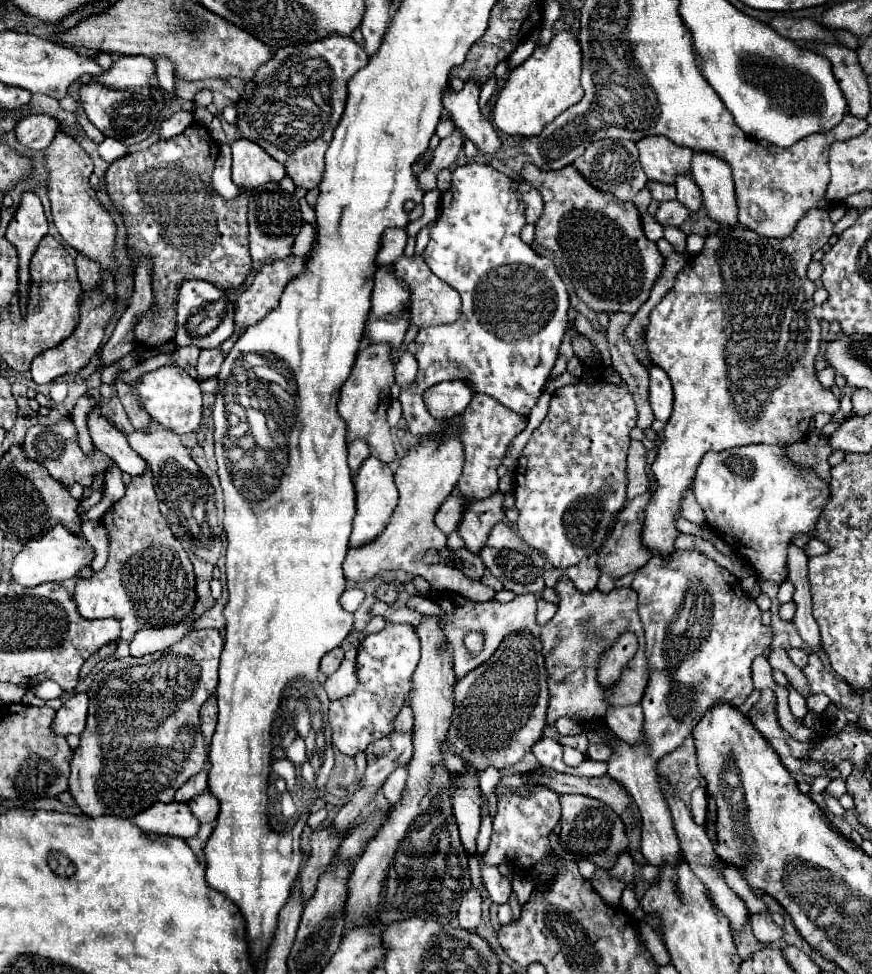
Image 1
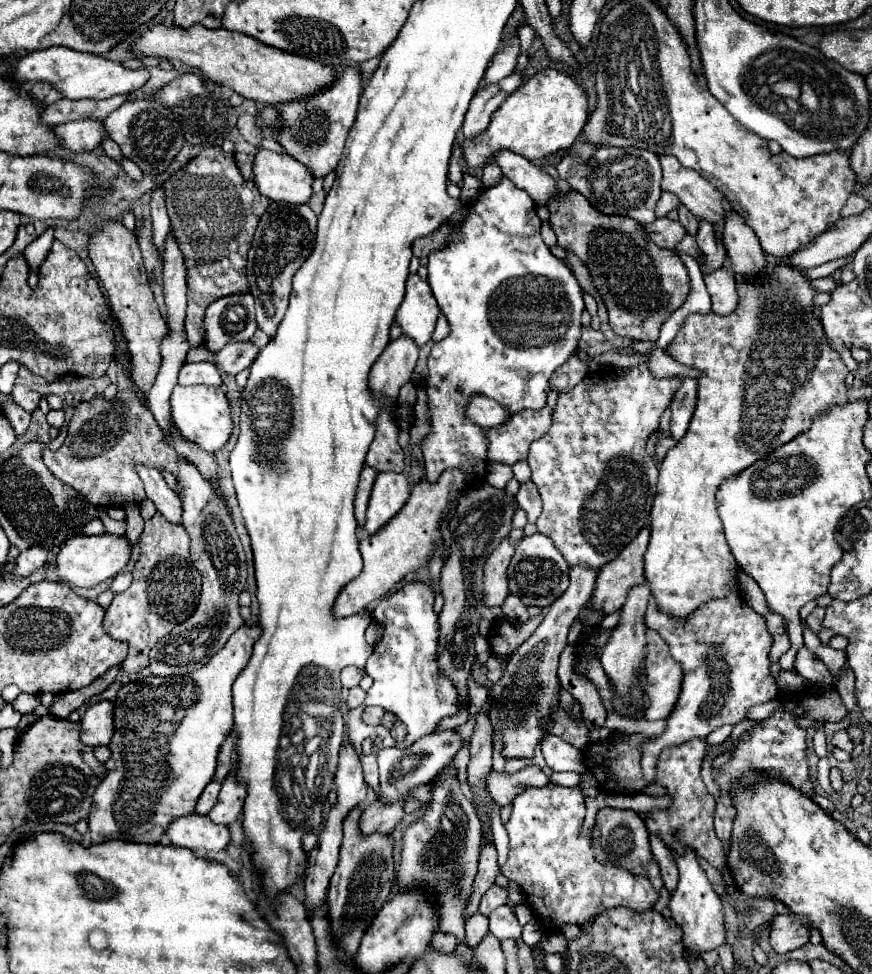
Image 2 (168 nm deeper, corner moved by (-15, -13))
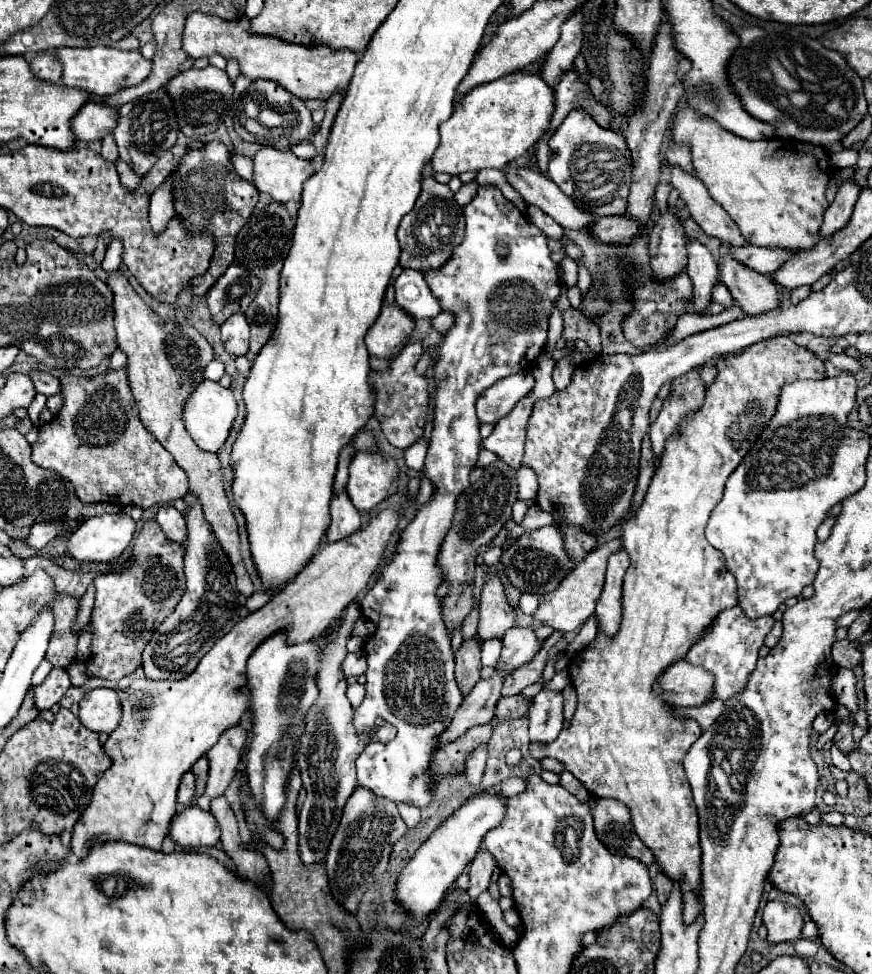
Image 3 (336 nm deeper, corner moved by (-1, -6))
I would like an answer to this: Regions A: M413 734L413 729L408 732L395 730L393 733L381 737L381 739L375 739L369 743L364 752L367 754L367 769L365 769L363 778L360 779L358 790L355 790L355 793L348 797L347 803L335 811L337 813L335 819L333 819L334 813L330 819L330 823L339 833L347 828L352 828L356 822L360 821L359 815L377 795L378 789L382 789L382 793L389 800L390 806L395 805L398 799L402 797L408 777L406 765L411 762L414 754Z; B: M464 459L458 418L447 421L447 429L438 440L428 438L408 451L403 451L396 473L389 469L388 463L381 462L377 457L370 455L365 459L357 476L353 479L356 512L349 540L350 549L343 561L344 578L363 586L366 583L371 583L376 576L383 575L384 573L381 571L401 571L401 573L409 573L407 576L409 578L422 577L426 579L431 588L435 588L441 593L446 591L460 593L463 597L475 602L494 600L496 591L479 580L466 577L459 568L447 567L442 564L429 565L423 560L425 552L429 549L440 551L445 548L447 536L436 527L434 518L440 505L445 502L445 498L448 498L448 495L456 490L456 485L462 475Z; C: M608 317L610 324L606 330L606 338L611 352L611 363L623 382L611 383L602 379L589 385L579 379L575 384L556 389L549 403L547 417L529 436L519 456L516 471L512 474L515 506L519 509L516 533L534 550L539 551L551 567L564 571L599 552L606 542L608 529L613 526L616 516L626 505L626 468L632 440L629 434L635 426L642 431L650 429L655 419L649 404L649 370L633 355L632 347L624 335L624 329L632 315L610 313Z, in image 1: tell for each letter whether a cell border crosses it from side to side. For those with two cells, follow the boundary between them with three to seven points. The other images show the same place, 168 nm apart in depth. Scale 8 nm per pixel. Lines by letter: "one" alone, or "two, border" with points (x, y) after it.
A: two, border (405, 766), (399, 766), (384, 781), (381, 788)
B: two, border (394, 473), (393, 480), (397, 490), (397, 501), (383, 530), (371, 541), (350, 548)
C: two, border (623, 381), (626, 383), (635, 403), (637, 411), (636, 425)

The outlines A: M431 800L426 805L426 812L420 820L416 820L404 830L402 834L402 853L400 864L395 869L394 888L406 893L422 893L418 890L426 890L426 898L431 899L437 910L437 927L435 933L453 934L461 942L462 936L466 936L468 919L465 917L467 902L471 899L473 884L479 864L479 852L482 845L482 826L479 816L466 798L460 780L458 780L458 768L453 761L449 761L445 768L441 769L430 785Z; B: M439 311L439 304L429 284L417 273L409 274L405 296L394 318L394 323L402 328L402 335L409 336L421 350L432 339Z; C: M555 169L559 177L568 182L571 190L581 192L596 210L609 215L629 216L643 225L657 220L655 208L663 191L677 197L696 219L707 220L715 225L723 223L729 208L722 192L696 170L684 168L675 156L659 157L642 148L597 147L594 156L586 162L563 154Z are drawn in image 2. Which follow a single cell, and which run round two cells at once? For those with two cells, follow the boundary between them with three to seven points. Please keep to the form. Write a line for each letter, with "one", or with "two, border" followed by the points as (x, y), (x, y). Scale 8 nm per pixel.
A: one
B: one
C: two, border (659, 157), (657, 160), (661, 168), (660, 189), (662, 191)

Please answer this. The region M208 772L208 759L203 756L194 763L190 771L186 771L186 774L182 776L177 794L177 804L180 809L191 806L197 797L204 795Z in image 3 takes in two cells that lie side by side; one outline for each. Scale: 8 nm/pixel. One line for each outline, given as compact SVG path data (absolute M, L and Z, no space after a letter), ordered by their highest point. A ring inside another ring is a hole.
M205 756L198 759L198 761L194 763L194 766L191 767L191 771L195 777L195 790L193 793L193 800L196 800L197 797L204 795L206 790L209 772L208 759Z
M186 771L186 774L180 779L178 787L177 804L180 809L191 806L194 803L193 793L195 790L195 777L192 771Z

